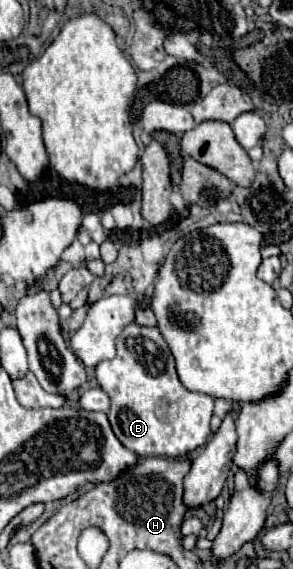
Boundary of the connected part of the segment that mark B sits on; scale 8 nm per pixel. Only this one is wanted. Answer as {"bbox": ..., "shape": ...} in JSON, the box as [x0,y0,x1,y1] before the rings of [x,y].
{"bbox":[96,322,214,458],"shape":[[[136,322],[126,326],[122,334],[116,338],[116,358],[104,360],[96,366],[96,380],[112,400],[112,406],[108,410],[108,420],[112,424],[114,434],[130,452],[138,456],[180,458],[204,446],[208,436],[212,434],[210,418],[214,410],[214,400],[204,394],[194,394],[182,386],[174,368],[174,356],[158,328],[138,326]]]}

